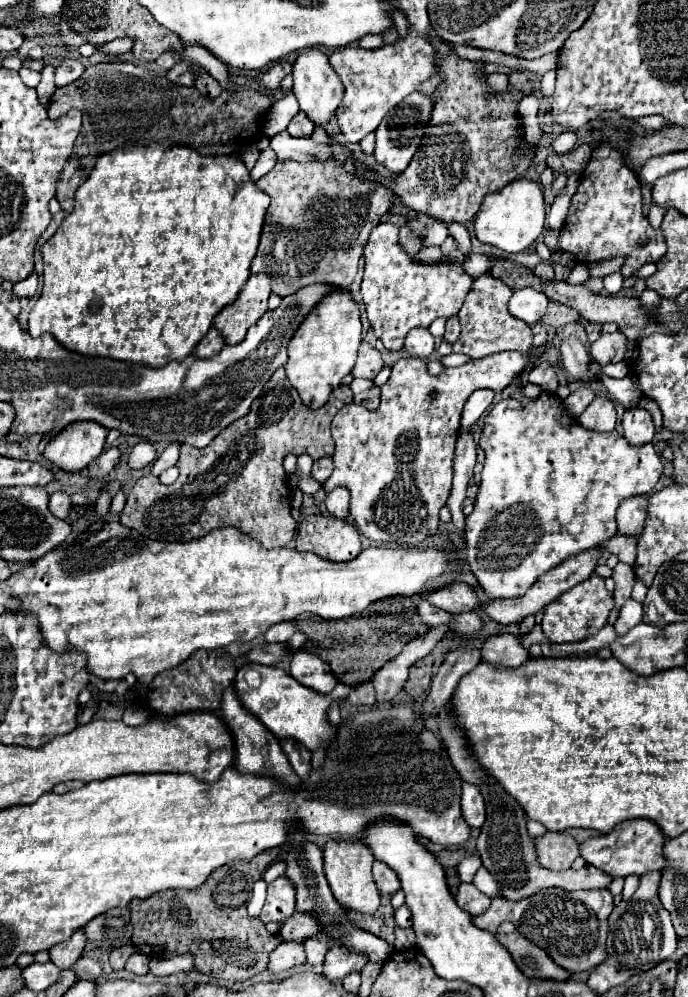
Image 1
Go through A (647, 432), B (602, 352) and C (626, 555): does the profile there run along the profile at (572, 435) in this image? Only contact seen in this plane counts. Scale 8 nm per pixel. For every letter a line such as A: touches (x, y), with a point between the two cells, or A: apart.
A: touches (632, 444)
B: apart
C: touches (608, 540)

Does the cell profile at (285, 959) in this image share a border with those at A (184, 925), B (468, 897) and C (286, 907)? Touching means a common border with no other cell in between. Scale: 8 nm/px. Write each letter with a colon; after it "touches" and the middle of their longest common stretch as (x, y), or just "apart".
A: touches (269, 954)
B: apart
C: apart

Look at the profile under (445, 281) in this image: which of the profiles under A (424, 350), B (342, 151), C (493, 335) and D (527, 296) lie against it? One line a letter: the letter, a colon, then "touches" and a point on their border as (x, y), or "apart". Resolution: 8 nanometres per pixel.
A: touches (410, 330)
B: touches (368, 238)
C: touches (465, 297)
D: apart

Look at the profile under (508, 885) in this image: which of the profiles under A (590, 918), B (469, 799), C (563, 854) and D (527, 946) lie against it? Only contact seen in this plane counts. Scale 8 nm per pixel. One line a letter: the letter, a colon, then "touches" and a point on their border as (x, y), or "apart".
A: touches (553, 887)
B: touches (483, 800)
C: touches (542, 864)
D: apart

